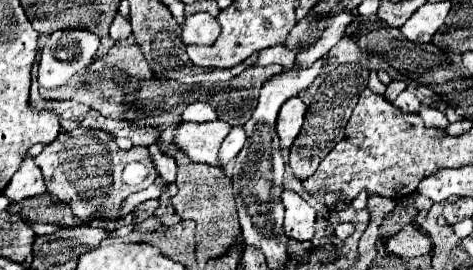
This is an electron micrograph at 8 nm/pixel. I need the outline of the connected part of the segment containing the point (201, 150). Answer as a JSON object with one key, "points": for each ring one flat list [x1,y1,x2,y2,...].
{"points":[[219,119,209,123,179,123,173,143,177,143,179,149,183,149,195,163,217,165,219,147,229,131,231,125]]}

